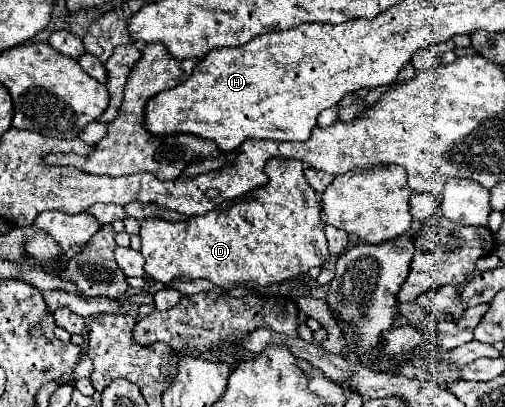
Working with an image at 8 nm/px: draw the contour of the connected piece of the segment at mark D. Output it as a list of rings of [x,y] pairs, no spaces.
[[[272,158],[266,164],[268,184],[238,196],[236,200],[228,200],[220,204],[216,210],[206,216],[188,218],[186,222],[166,222],[162,218],[144,218],[140,224],[142,238],[142,256],[146,260],[146,276],[170,284],[174,280],[192,282],[198,278],[206,278],[224,290],[232,290],[238,286],[270,286],[282,284],[292,276],[308,272],[310,268],[322,266],[328,260],[328,244],[324,236],[324,226],[320,218],[320,204],[316,192],[308,186],[304,178],[304,164],[298,160]]]

